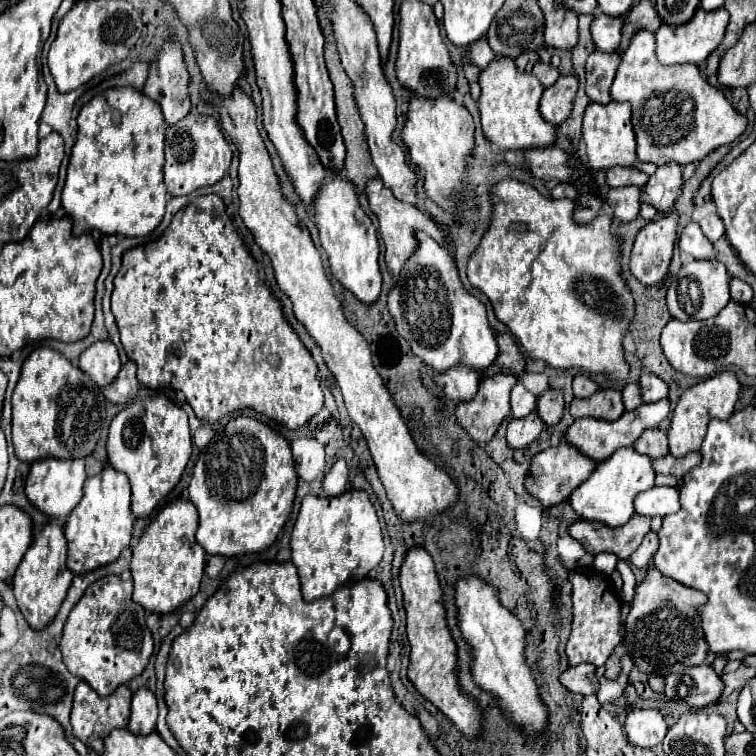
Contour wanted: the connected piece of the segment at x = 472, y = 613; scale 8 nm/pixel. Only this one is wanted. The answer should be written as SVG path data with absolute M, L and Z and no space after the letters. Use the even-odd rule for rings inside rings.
M478 577L460 579L456 583L456 607L464 639L472 647L474 681L490 691L502 711L512 719L512 723L522 725L528 733L544 731L548 725L546 707L538 697L538 687L530 669L524 663L524 629L520 621L498 603L498 593L494 587L486 585Z

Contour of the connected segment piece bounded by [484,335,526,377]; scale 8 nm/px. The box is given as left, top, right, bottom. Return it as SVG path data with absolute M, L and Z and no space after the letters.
M498 335L498 347L500 353L496 357L496 361L484 371L484 375L498 375L498 373L510 373L510 375L520 375L526 367L526 361L518 349L518 345L514 343L514 339L510 335Z

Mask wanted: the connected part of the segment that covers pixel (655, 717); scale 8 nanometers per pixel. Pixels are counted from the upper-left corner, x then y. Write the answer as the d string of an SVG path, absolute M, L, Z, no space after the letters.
M636 709L628 713L624 731L628 735L628 741L636 747L656 747L664 741L664 735L668 731L664 717L656 709Z

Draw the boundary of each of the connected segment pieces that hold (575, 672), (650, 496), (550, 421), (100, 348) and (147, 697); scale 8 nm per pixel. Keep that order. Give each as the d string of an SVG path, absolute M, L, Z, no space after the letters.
M582 663L576 667L568 667L568 671L564 671L560 675L560 683L572 691L572 693L580 693L580 695L596 695L598 691L598 677L596 677L596 667L590 663Z
M652 487L636 497L634 507L638 515L666 517L670 513L678 513L680 495L676 487Z
M548 389L538 399L538 415L542 417L542 421L544 421L546 427L558 425L558 421L562 417L562 411L564 411L564 399L562 399L562 393L560 391Z
M110 339L92 343L82 355L80 355L80 369L98 385L106 387L114 381L114 377L120 371L120 357L118 349Z
M140 687L132 695L132 715L130 715L128 729L136 735L148 735L154 731L156 717L158 717L158 707L156 707L154 693L146 687Z

